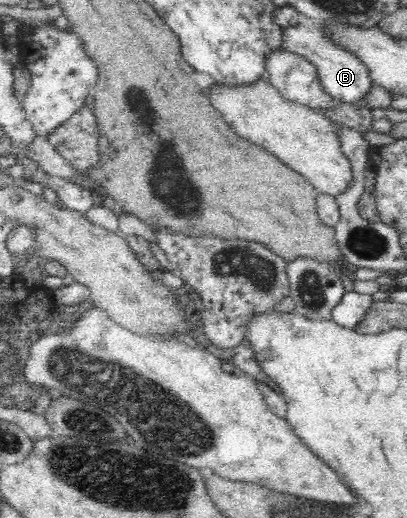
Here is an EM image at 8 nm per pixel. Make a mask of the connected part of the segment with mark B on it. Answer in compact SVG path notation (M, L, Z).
M309 21L298 24L298 26L292 26L292 28L286 28L284 32L285 49L300 56L305 56L306 59L318 67L318 76L322 85L335 101L358 106L365 102L366 96L375 86L367 68L354 55L332 44L325 37L321 23Z

